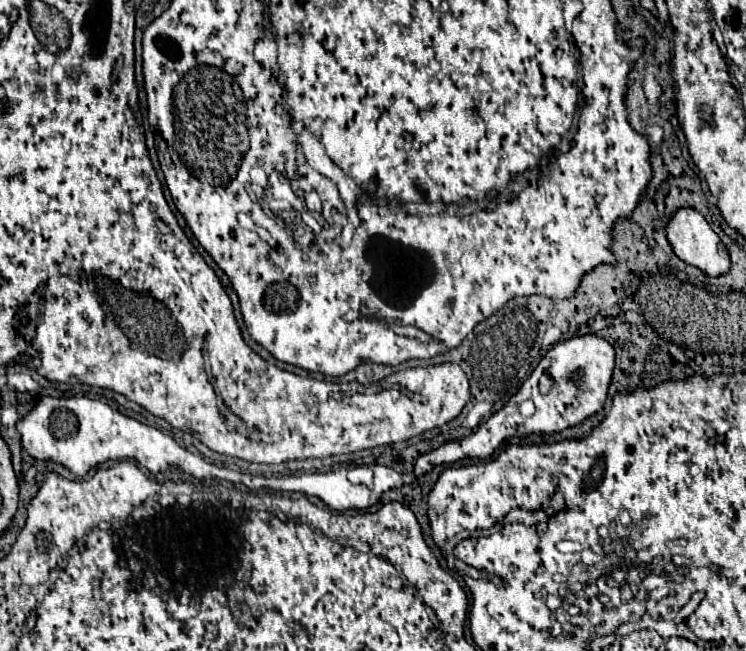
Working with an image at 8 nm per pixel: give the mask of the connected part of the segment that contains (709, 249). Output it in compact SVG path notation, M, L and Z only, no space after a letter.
M689 207L677 209L677 213L673 213L673 217L669 219L667 239L669 239L673 251L675 251L675 255L679 259L683 259L689 265L699 267L703 273L707 273L707 275L723 275L723 273L729 271L729 253L721 245L721 239L709 227L709 223L705 221L705 217L699 211L689 209Z

